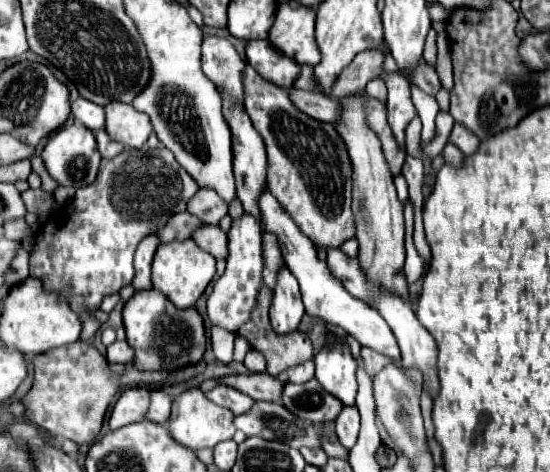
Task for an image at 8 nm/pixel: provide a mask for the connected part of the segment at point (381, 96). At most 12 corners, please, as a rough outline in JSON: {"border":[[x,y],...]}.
{"border":[[372,79],[366,85],[366,93],[386,103],[386,83]]}

